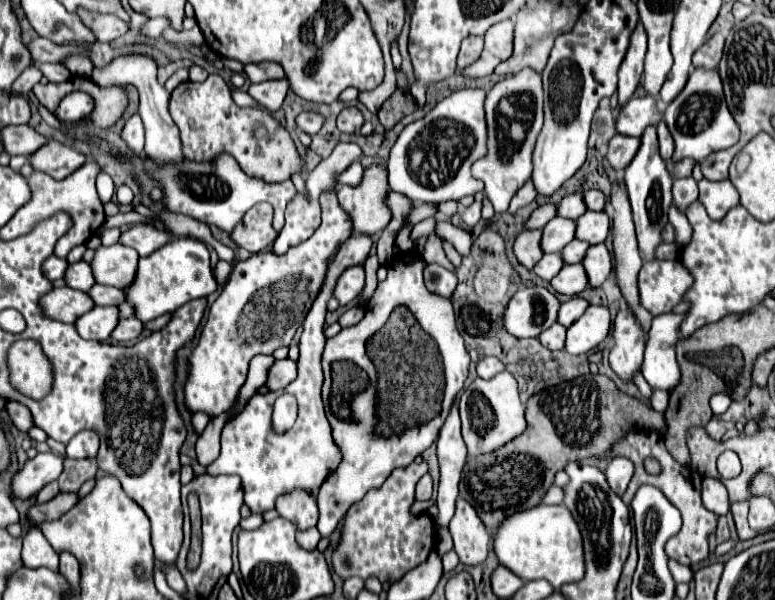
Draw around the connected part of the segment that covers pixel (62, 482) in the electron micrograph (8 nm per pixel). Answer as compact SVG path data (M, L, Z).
M65 458L63 460L63 472L59 476L59 488L61 492L77 492L81 484L89 478L95 478L97 472L97 460L73 460Z

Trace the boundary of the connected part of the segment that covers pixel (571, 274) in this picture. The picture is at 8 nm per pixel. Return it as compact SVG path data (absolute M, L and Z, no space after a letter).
M571 264L559 270L559 274L551 280L551 286L557 294L577 296L587 286L587 276L583 264Z

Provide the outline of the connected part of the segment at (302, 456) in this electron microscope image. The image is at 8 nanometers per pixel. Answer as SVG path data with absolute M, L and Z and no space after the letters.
M353 232L347 242L341 244L335 260L331 262L327 270L327 280L323 284L323 290L319 292L317 300L313 302L305 322L303 322L303 334L299 344L299 360L297 360L297 378L283 388L283 392L289 392L297 398L299 404L299 416L291 430L277 434L273 430L271 414L273 414L273 402L281 396L279 392L267 392L267 394L255 394L243 412L233 416L223 432L221 432L221 454L217 460L213 460L207 466L207 474L219 476L219 474L237 474L241 478L241 486L245 492L245 504L255 514L263 514L265 510L275 508L277 496L291 492L293 488L305 488L313 494L319 492L319 486L325 482L327 474L337 468L341 462L339 448L335 446L331 438L331 426L325 418L325 406L321 398L321 384L323 384L323 372L321 372L321 356L325 348L325 334L323 334L323 322L325 322L325 304L333 296L335 282L339 274L353 266L363 264L369 256L369 250L373 246L373 236Z

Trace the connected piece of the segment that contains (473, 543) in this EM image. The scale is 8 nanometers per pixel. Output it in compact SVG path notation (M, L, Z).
M457 500L457 510L453 520L449 522L449 532L453 536L455 552L459 556L459 562L465 566L479 566L485 562L489 554L489 532L479 520L475 508L467 504L467 500Z

